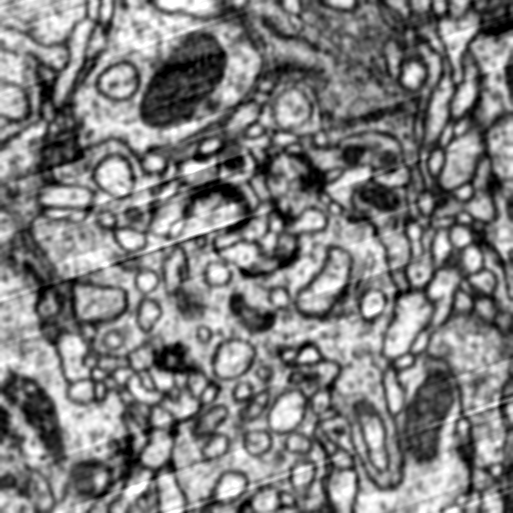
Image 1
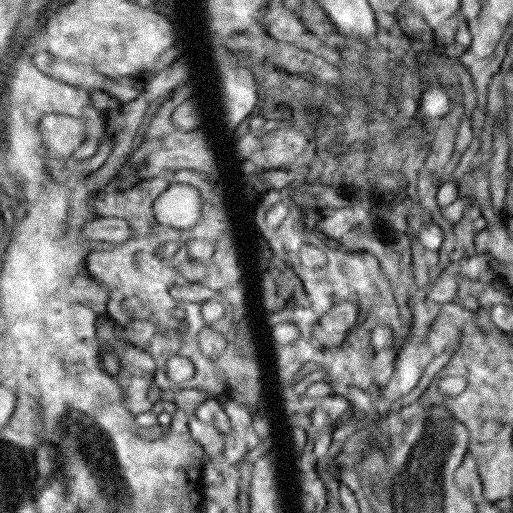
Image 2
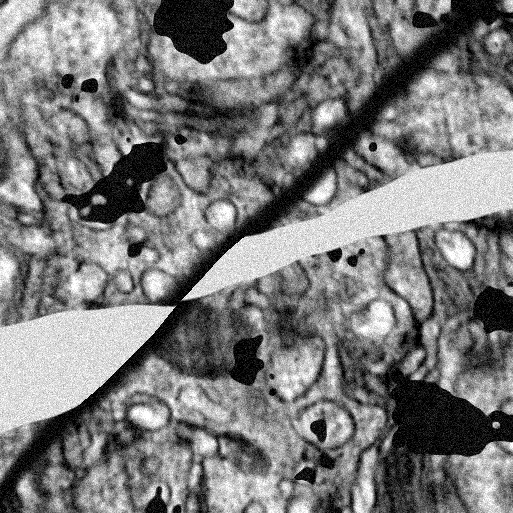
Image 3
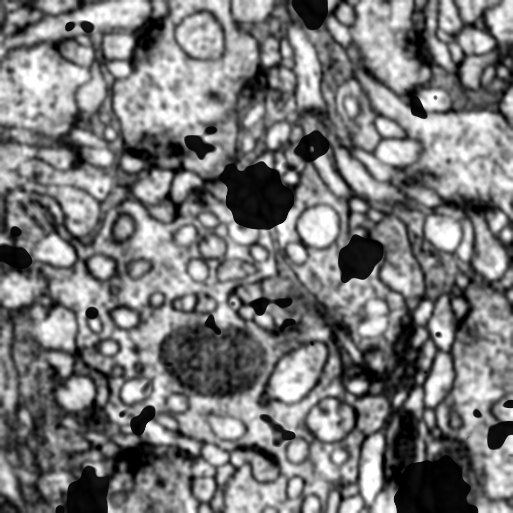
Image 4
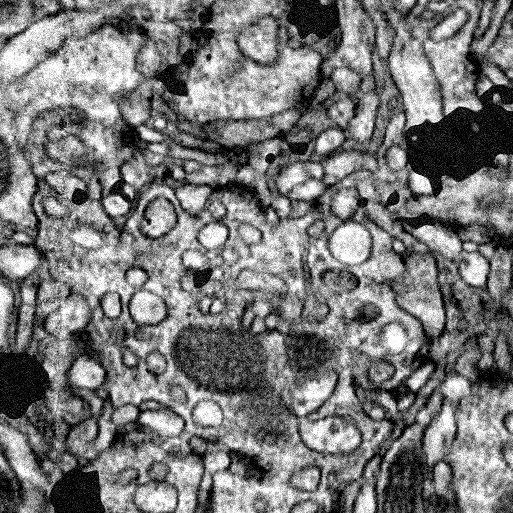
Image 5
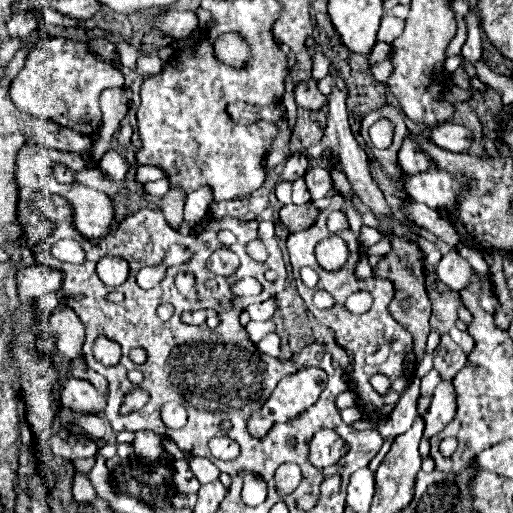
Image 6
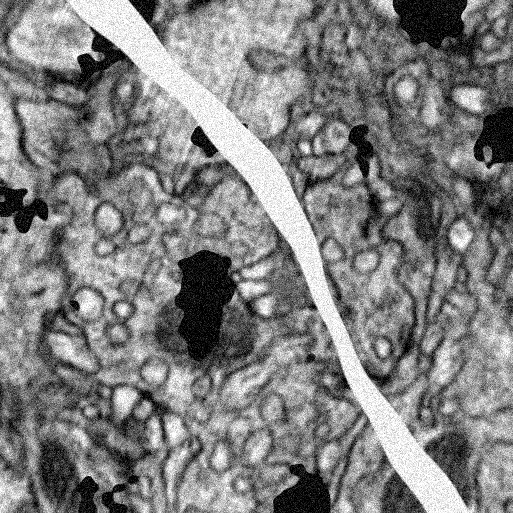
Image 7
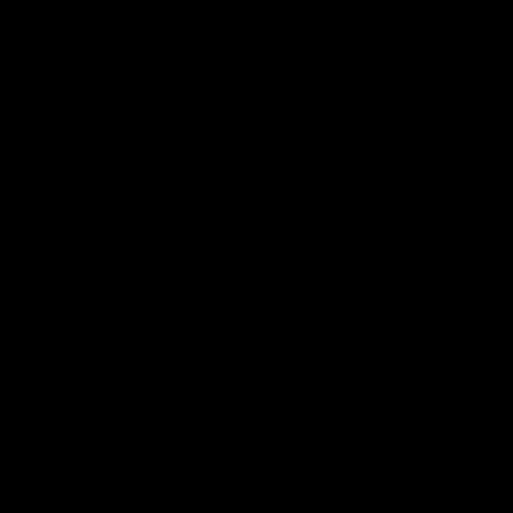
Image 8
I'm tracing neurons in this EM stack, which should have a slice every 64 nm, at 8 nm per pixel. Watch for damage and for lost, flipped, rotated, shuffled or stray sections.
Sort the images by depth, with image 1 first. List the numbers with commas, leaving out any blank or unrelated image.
1, 2, 7, 6, 4, 3, 5

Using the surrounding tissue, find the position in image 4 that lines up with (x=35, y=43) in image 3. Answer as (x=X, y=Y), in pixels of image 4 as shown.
(x=0, y=100)

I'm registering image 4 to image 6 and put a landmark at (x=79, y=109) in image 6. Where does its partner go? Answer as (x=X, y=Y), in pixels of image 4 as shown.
(x=51, y=108)

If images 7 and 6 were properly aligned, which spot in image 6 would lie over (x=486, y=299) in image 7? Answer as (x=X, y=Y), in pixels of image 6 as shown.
(x=484, y=329)

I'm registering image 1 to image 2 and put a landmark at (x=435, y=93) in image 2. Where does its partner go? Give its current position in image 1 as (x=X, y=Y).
(x=415, y=61)

